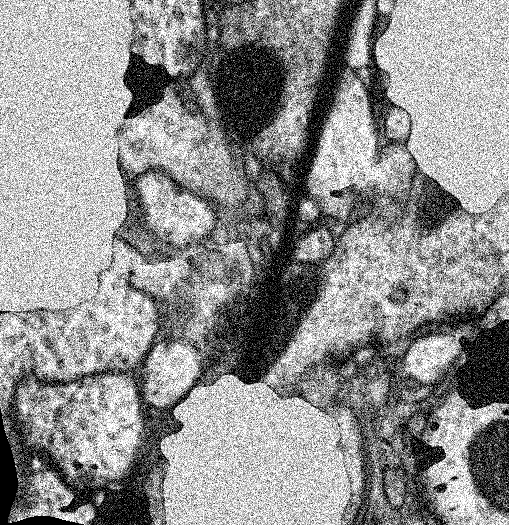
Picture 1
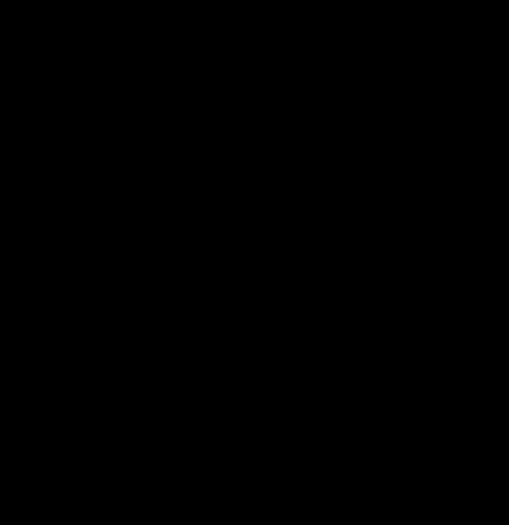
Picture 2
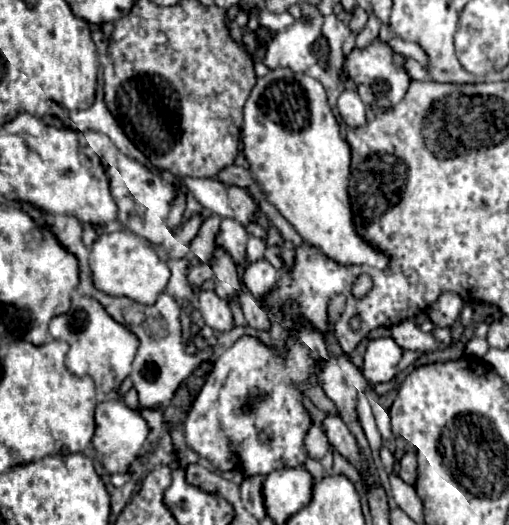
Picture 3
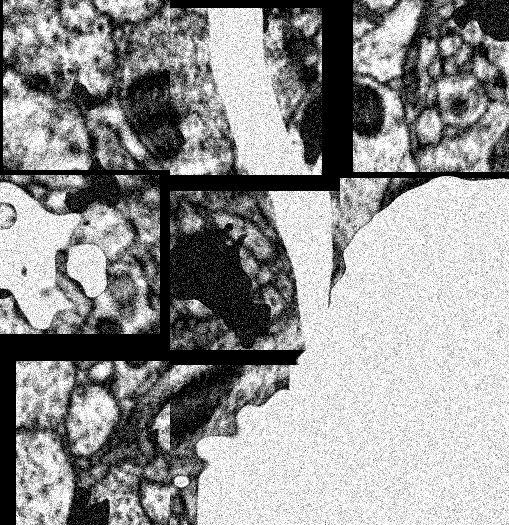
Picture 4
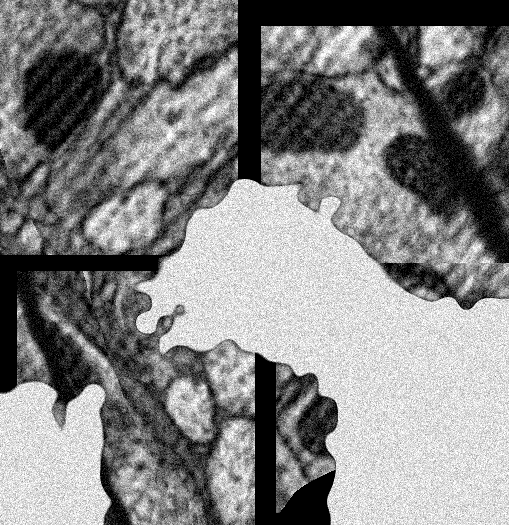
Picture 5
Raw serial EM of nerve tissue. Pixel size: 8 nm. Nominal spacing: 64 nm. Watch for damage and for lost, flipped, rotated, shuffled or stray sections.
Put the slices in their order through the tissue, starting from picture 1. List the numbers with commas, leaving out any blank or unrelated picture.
1, 5, 4, 3

